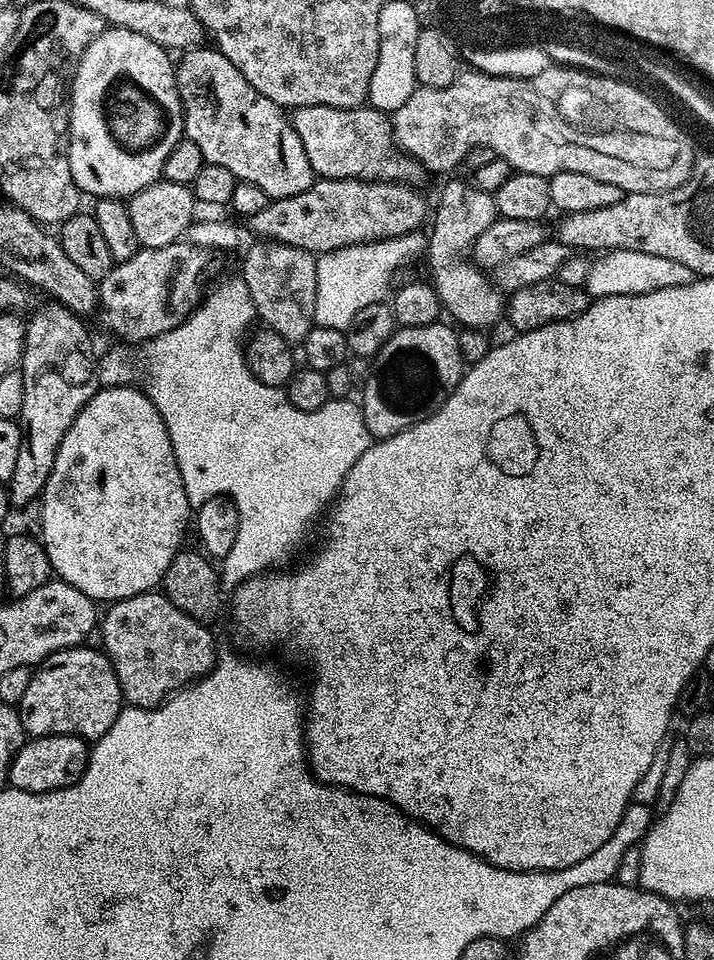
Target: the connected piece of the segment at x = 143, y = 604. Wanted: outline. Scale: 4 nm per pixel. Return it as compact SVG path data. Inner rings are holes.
M153 590L117 600L108 613L103 613L98 636L104 639L103 651L114 666L114 674L120 683L125 701L134 708L159 708L169 696L187 688L189 684L207 676L216 667L218 651L212 636L208 633L209 625L187 616L163 591Z

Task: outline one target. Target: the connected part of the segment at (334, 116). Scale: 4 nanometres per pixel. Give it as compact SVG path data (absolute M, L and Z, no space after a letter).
M306 106L295 109L290 119L292 129L298 138L302 138L306 158L310 158L310 166L317 177L326 180L394 180L413 186L420 186L426 177L426 169L413 156L407 156L397 148L391 119L376 108Z

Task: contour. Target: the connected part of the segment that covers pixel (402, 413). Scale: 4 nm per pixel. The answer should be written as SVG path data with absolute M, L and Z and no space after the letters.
M444 322L397 330L371 361L362 387L362 411L369 434L374 438L393 436L437 412L460 381L460 364L460 337Z

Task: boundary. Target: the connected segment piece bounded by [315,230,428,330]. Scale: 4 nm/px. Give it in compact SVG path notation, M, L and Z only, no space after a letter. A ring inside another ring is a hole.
M417 230L410 234L395 236L389 240L375 240L372 244L355 244L348 249L339 248L333 252L323 253L316 262L317 302L315 323L321 328L346 330L350 326L354 314L358 314L358 310L362 310L362 306L379 304L389 295L390 287L388 288L388 283L391 282L396 268L402 267L411 256L416 256L419 252L421 255L427 249L427 246L427 235L423 231Z

